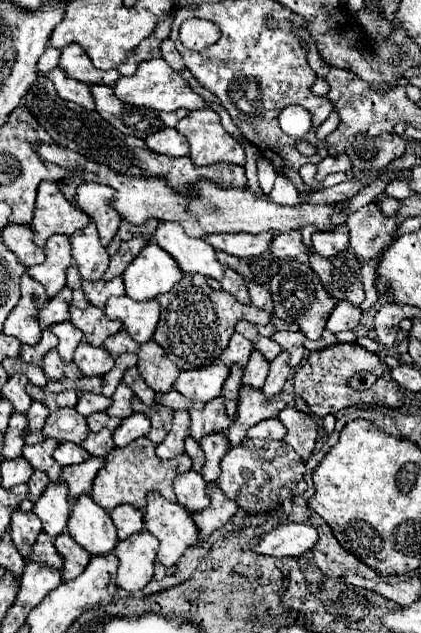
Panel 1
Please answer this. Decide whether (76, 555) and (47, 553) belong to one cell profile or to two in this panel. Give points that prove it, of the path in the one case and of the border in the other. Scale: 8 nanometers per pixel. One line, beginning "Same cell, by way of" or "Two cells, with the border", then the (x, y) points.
Two cells, with the border (54, 538), (55, 547), (57, 548), (57, 551), (59, 551), (59, 553), (61, 554), (61, 557), (64, 561), (62, 570)

